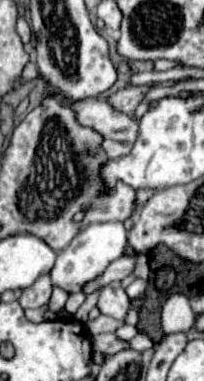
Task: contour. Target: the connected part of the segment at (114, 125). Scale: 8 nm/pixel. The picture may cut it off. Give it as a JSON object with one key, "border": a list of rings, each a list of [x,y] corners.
{"border":[[[62,99],[62,105],[70,107],[76,113],[76,121],[80,125],[94,129],[106,139],[128,143],[136,141],[138,125],[128,115],[112,109],[102,99],[82,99],[82,101]]]}

